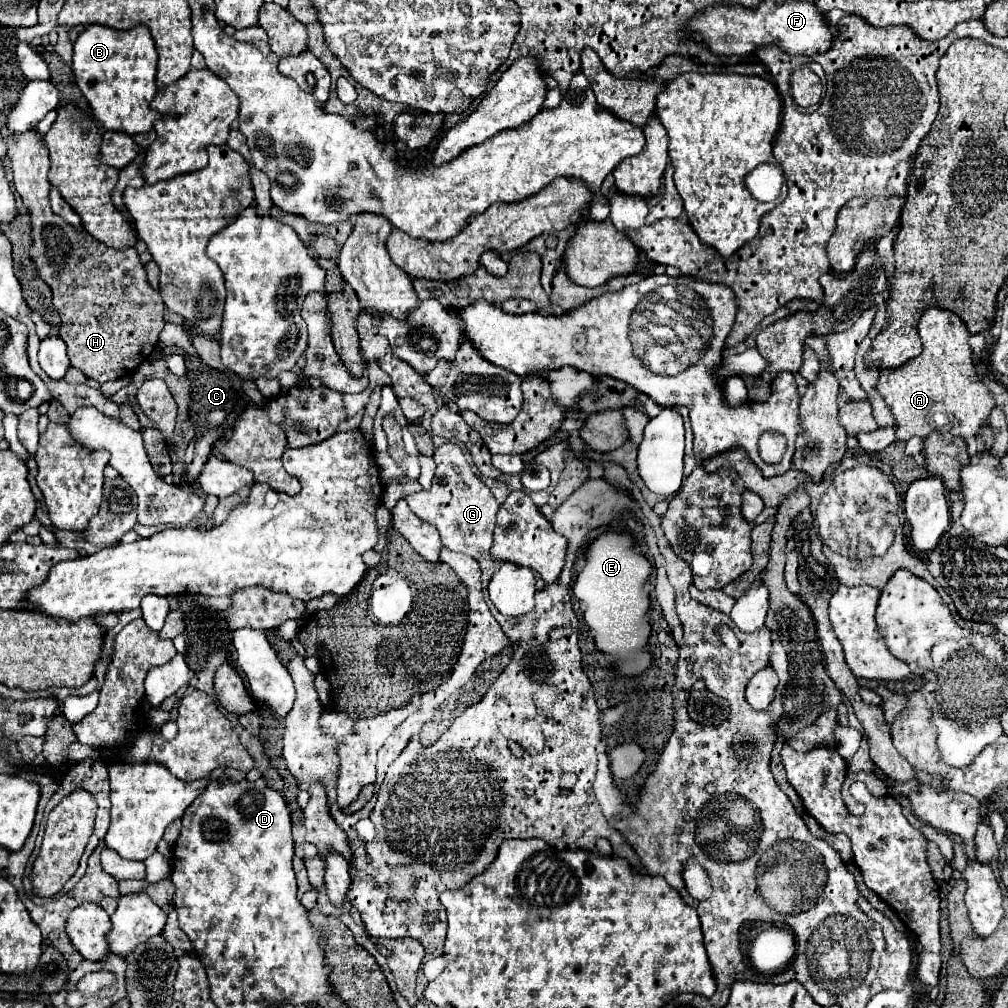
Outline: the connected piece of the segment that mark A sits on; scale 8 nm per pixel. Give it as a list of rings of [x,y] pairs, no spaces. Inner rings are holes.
[[[929,307],[919,321],[919,337],[923,341],[921,355],[893,371],[881,371],[877,391],[895,417],[897,441],[927,437],[935,429],[933,423],[953,423],[949,431],[965,439],[981,433],[995,401],[975,371],[967,343],[969,335],[965,323],[953,311]]]

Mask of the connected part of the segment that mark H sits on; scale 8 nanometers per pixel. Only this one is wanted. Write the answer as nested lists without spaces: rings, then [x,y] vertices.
[[[29,129],[23,133],[11,131],[9,137],[3,137],[3,143],[7,145],[7,161],[13,171],[13,185],[15,191],[21,195],[25,207],[31,213],[31,227],[33,227],[33,247],[31,257],[37,265],[39,275],[45,279],[45,283],[53,291],[53,307],[61,317],[61,339],[67,343],[67,355],[71,359],[71,365],[81,369],[89,379],[95,379],[99,383],[131,377],[133,371],[153,353],[159,341],[159,333],[163,331],[165,319],[163,319],[163,299],[159,291],[151,289],[147,283],[145,267],[139,261],[139,255],[133,247],[127,249],[111,249],[105,247],[101,241],[89,237],[87,233],[75,231],[71,225],[67,225],[59,215],[53,215],[49,207],[49,151],[45,147],[45,139],[37,129]]]

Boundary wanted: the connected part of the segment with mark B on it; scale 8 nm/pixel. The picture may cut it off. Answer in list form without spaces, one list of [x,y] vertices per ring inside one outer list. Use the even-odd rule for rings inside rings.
[[[89,25],[75,41],[73,47],[73,73],[75,81],[89,101],[95,119],[107,131],[125,131],[127,135],[149,133],[159,117],[159,111],[151,109],[151,101],[157,93],[157,47],[151,31],[137,25],[127,31],[117,31],[105,25]]]

